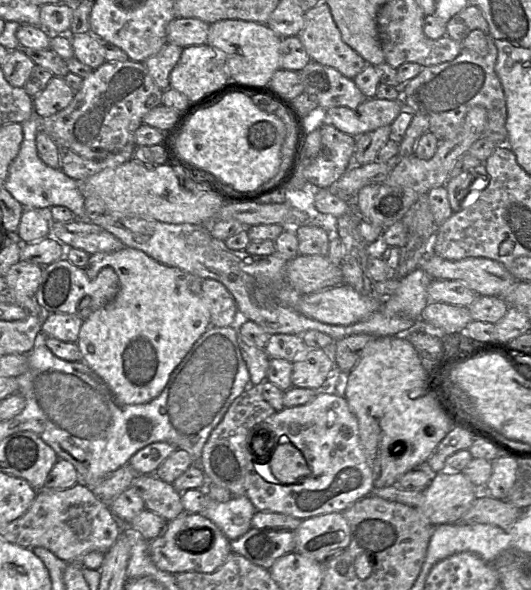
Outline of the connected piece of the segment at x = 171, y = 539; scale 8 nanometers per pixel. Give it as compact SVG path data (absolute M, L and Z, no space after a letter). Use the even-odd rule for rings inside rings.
M184 512L182 515L178 516L177 518L170 520L170 521L167 521L166 526L165 526L164 530L162 531L162 533L149 542L149 555L150 555L151 560L155 564L155 566L160 570L169 572L172 574L178 574L178 573L182 573L182 572L212 573L217 568L219 568L229 558L229 556L231 554L232 554L232 550L230 548L230 540L224 535L224 533L220 530L220 528L215 523L213 523L210 519L206 518L204 515L202 515L200 513L186 513L186 512ZM191 529L194 529L194 530L195 529L209 529L211 531L212 542L211 542L210 546L205 551L203 551L203 552L191 552L191 550L182 550L179 548L179 543L177 543L178 536L181 533L186 532L186 531L188 531L188 535L191 535L191 534L189 534L189 530L191 530Z

